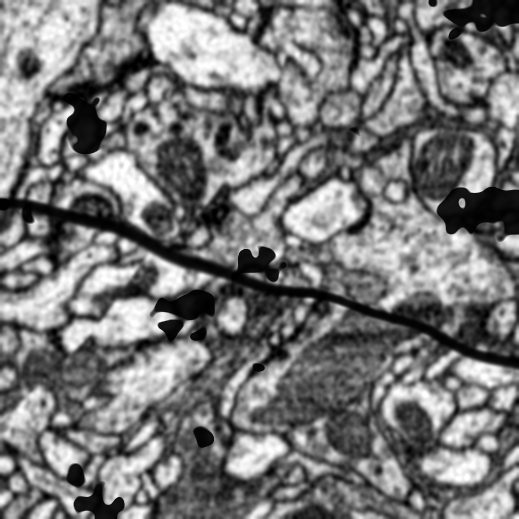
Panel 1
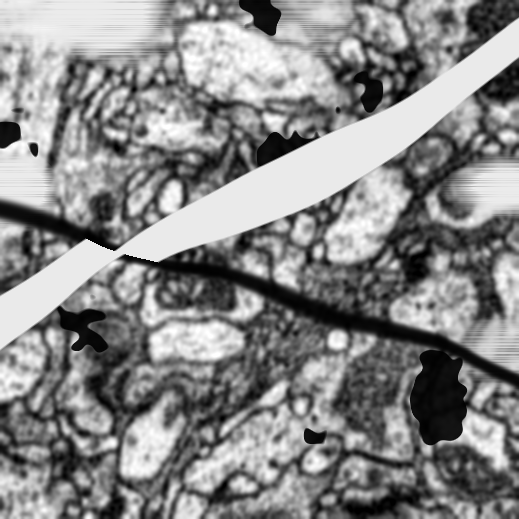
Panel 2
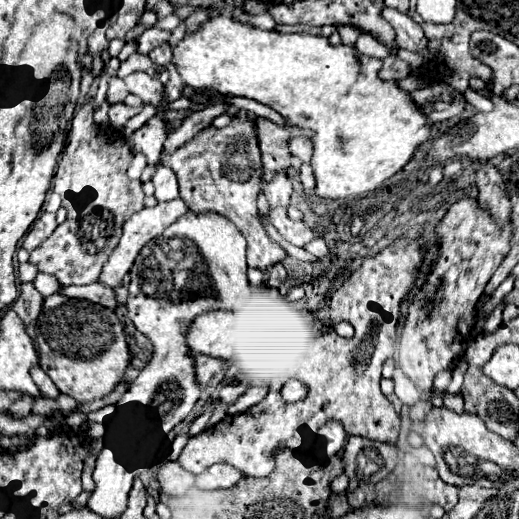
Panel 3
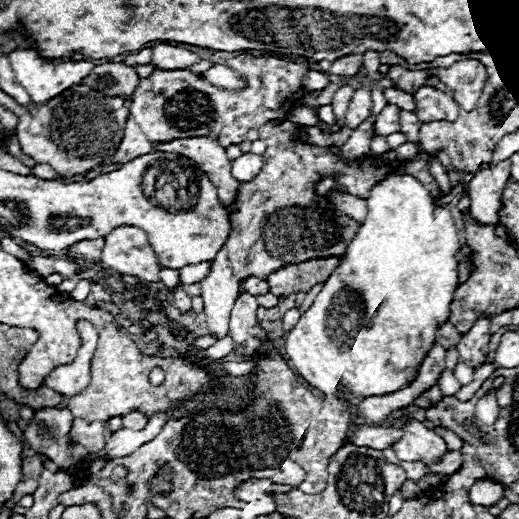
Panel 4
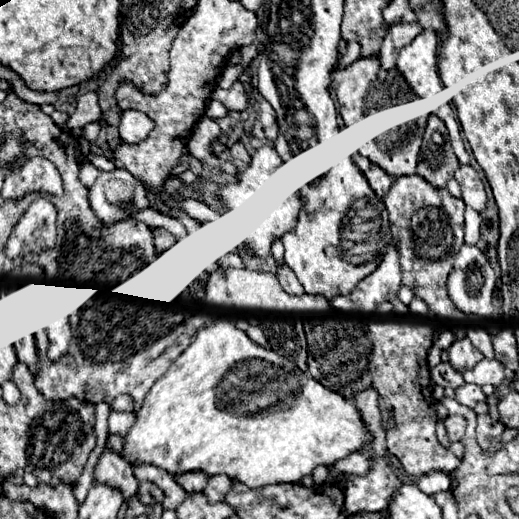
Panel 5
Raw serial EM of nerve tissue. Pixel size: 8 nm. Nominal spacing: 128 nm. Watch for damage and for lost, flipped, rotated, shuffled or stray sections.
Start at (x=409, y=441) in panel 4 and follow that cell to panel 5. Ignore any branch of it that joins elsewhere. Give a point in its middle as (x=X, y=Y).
(x=96, y=514)

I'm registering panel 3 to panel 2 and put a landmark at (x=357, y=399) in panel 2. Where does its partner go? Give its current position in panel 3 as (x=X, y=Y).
(x=347, y=386)

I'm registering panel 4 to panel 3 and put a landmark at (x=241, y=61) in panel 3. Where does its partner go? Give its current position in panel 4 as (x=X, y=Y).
(x=397, y=205)

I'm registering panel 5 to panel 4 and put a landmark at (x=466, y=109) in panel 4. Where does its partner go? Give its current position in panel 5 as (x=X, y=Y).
(x=488, y=468)

